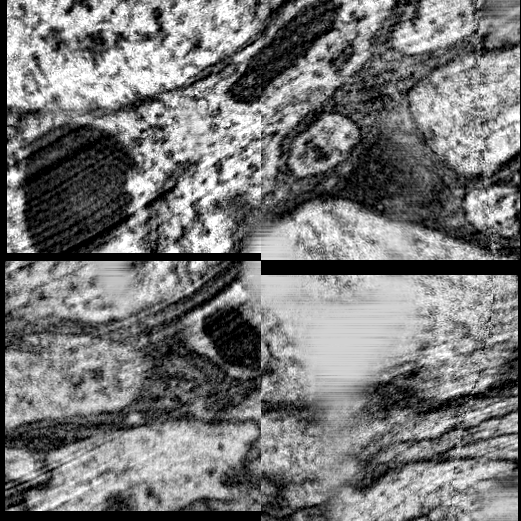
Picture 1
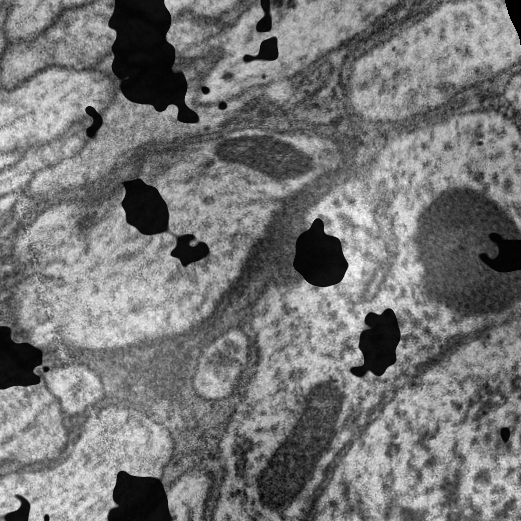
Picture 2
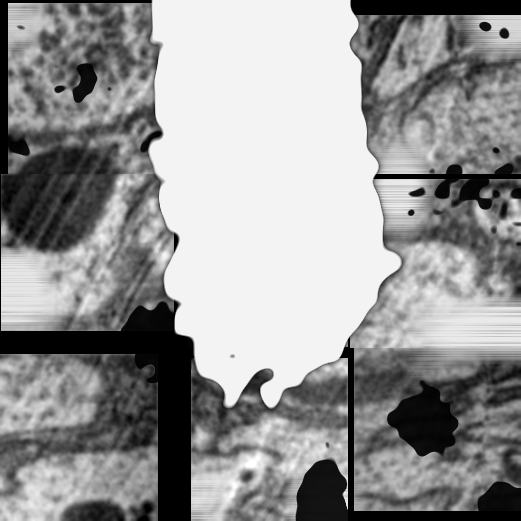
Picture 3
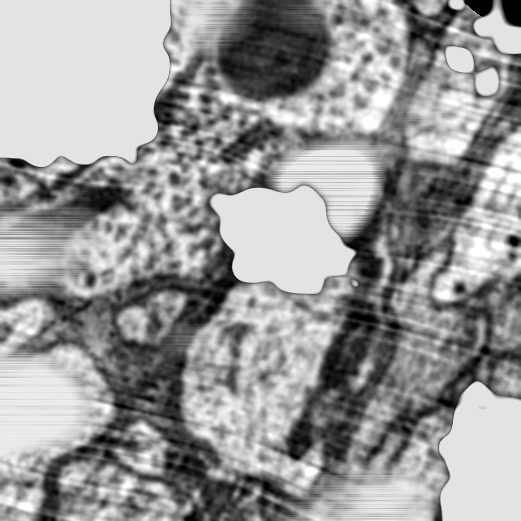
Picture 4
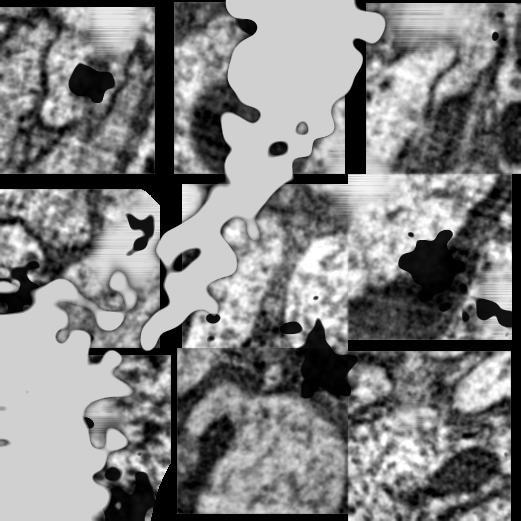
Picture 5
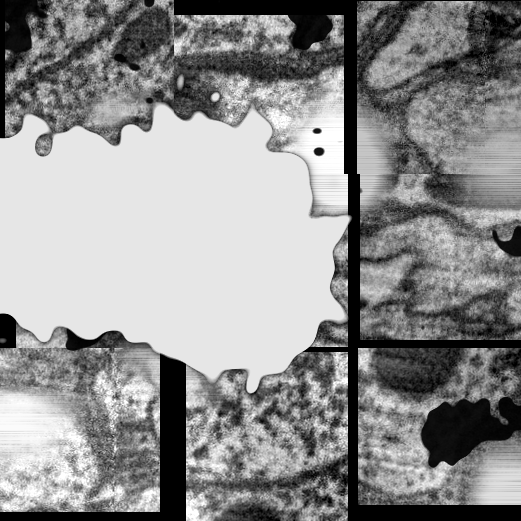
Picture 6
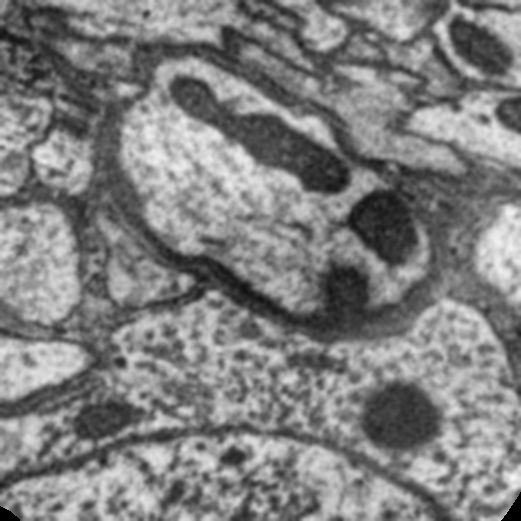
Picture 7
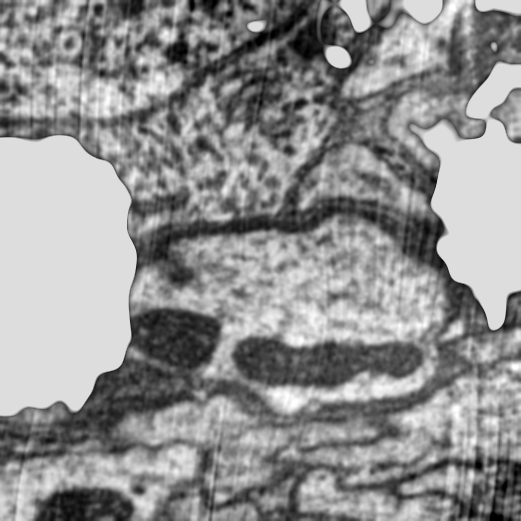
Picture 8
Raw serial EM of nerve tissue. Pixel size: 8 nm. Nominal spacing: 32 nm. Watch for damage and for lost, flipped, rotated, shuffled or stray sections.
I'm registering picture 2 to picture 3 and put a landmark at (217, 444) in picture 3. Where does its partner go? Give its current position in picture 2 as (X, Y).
(265, 89)

